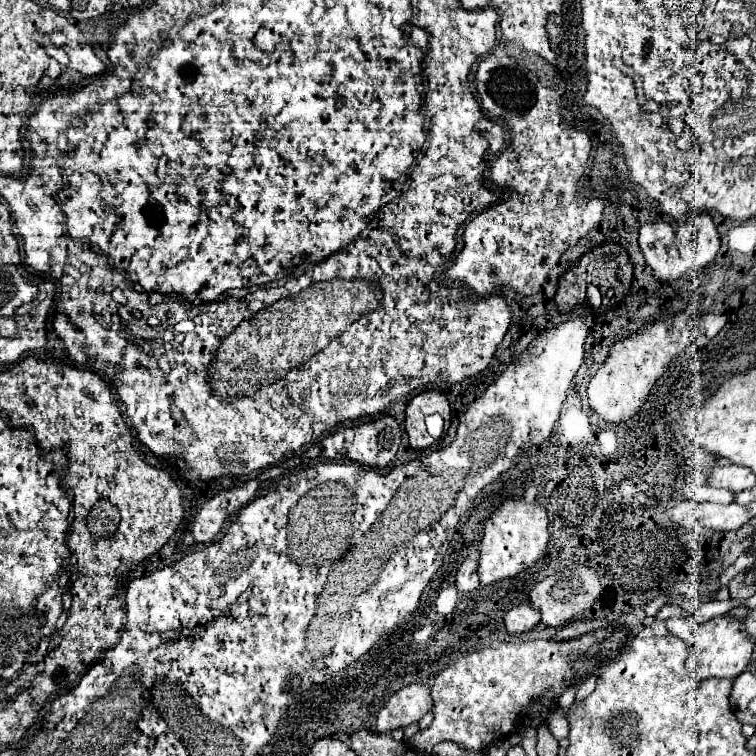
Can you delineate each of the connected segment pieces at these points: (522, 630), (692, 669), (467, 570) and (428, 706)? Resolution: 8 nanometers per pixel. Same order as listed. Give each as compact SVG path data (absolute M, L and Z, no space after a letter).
M528 604L512 606L506 612L504 624L506 624L506 630L510 634L526 634L526 632L534 630L540 624L540 612L532 610Z
M718 616L704 624L698 624L694 618L672 618L666 620L666 626L674 636L684 640L687 646L686 668L692 680L700 682L704 678L714 678L714 676L734 680L748 670L752 660L752 642L746 636L740 620L732 616Z
M466 558L462 562L455 580L459 592L470 594L479 587L480 583L478 574L476 574L476 566L478 566L478 562L474 558Z
M410 684L396 692L378 712L376 730L384 734L396 728L406 728L424 718L432 708L434 700L430 696L430 688L426 684Z

